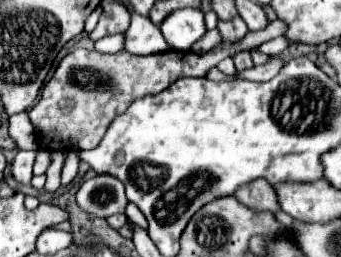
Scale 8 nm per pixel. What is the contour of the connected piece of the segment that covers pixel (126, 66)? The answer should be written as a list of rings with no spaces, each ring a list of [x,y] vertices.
[[[222,41],[218,51],[198,55],[194,51],[164,51],[158,55],[132,55],[120,51],[104,55],[98,51],[76,49],[68,53],[54,77],[44,85],[38,103],[28,111],[34,125],[38,143],[46,151],[68,149],[94,149],[100,143],[100,135],[106,133],[110,119],[126,111],[138,97],[164,91],[180,77],[206,77],[206,73],[224,57],[232,57],[240,51],[240,43]]]

